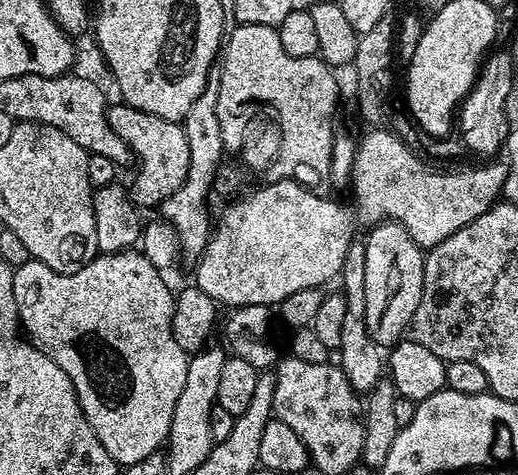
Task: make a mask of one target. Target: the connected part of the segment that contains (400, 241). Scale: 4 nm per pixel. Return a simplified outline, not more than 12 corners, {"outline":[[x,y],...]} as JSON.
{"outline":[[398,223],[364,239],[368,333],[389,349],[420,305],[424,251]]}

